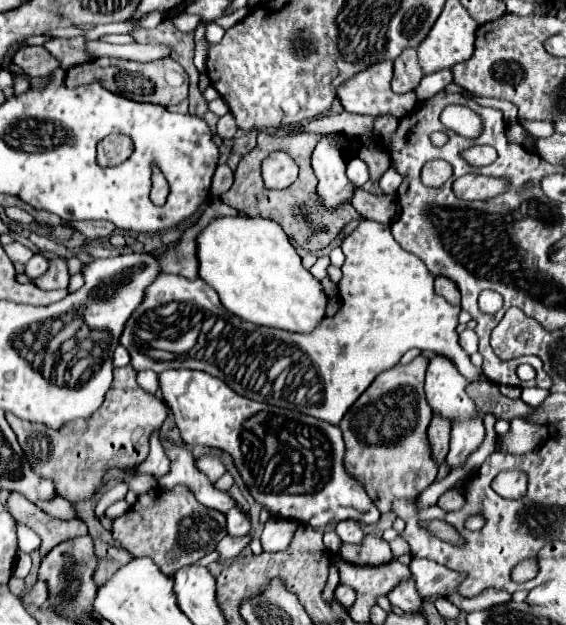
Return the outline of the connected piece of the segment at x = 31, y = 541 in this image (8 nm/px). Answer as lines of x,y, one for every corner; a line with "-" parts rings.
18,524
18,548
26,554
32,554
40,548
40,538
28,526
22,524

